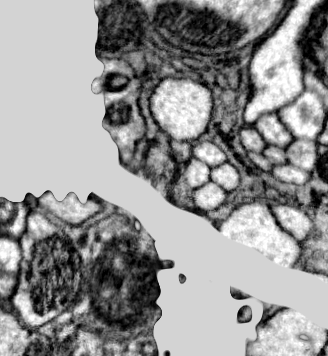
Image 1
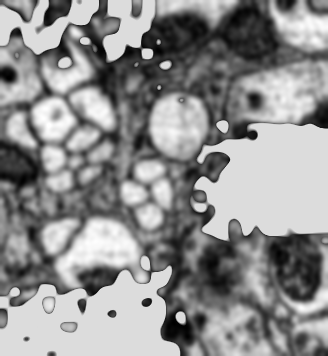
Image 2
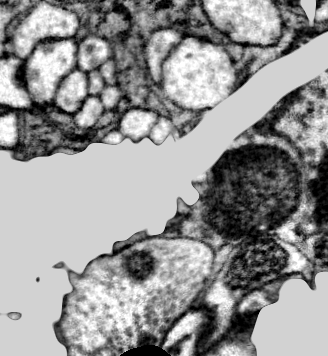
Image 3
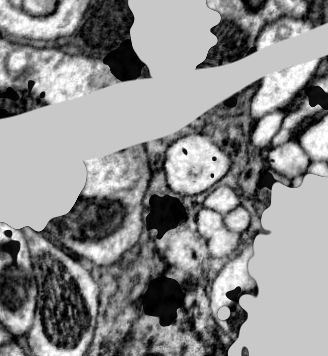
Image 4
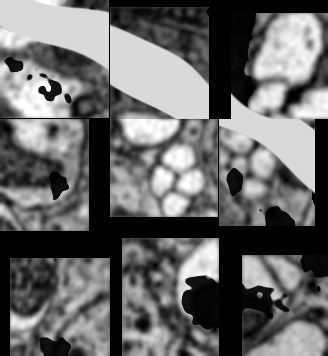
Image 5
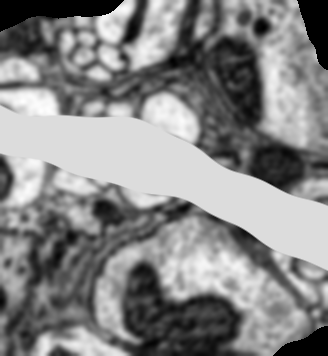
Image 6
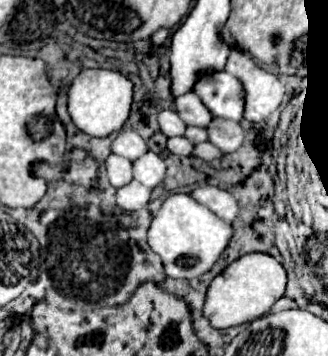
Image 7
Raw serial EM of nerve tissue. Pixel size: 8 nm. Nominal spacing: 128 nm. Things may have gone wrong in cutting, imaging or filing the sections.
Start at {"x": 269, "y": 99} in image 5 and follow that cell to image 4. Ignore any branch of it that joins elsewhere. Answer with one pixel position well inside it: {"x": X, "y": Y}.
{"x": 266, "y": 128}

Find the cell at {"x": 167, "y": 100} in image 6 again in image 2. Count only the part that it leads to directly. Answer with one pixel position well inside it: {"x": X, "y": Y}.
{"x": 177, "y": 127}

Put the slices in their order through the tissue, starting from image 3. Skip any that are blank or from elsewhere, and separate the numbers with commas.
3, 7, 1, 2, 5, 4, 6

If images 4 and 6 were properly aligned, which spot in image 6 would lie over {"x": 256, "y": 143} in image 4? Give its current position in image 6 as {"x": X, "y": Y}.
{"x": 156, "y": 79}

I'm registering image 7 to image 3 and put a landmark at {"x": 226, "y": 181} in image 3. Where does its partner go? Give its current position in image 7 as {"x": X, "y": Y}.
{"x": 100, "y": 228}

